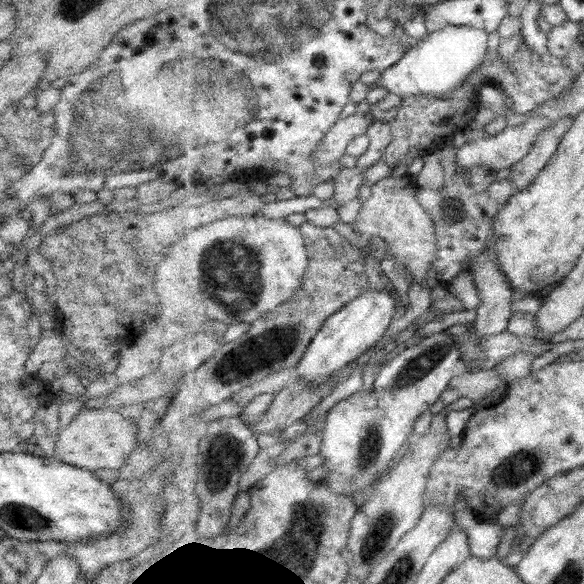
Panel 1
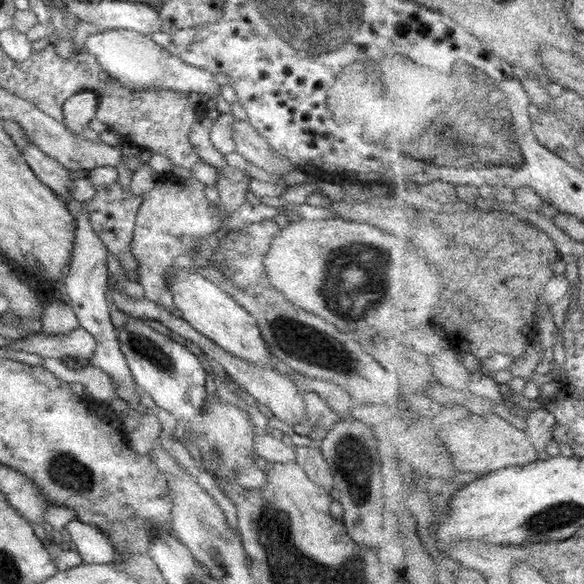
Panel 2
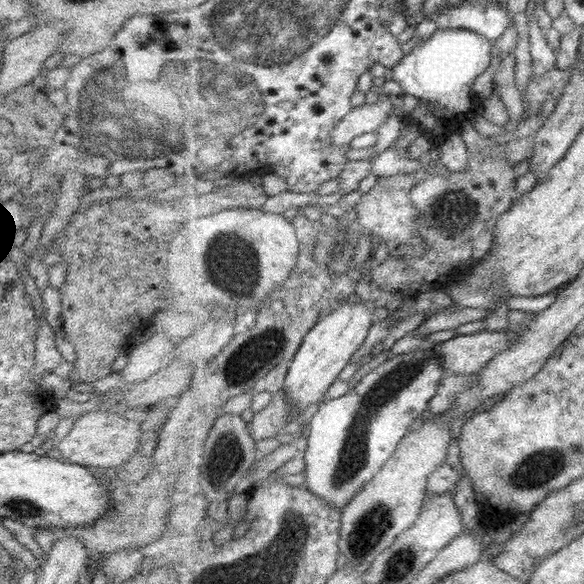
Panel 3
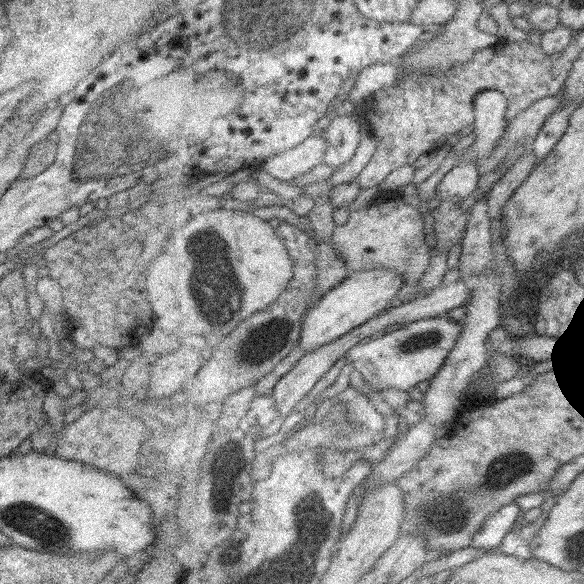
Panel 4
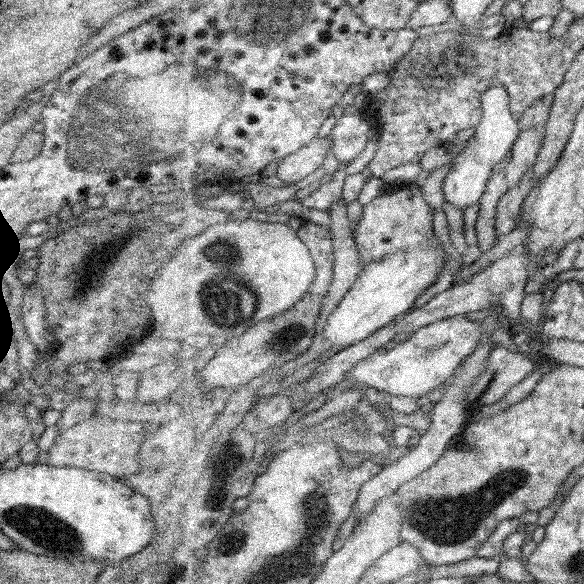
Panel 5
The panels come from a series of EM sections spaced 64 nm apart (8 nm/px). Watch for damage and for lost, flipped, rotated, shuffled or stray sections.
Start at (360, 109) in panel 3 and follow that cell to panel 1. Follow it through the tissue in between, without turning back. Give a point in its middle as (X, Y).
(333, 148)

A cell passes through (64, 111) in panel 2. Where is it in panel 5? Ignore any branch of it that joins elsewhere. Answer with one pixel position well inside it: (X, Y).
(493, 141)

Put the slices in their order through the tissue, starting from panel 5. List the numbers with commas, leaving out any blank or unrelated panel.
5, 4, 2, 1, 3

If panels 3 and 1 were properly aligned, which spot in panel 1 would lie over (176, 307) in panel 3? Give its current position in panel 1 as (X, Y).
(167, 312)

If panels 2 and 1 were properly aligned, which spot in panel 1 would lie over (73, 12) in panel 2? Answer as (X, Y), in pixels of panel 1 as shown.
(503, 2)

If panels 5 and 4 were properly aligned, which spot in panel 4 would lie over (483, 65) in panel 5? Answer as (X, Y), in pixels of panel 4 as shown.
(479, 69)

